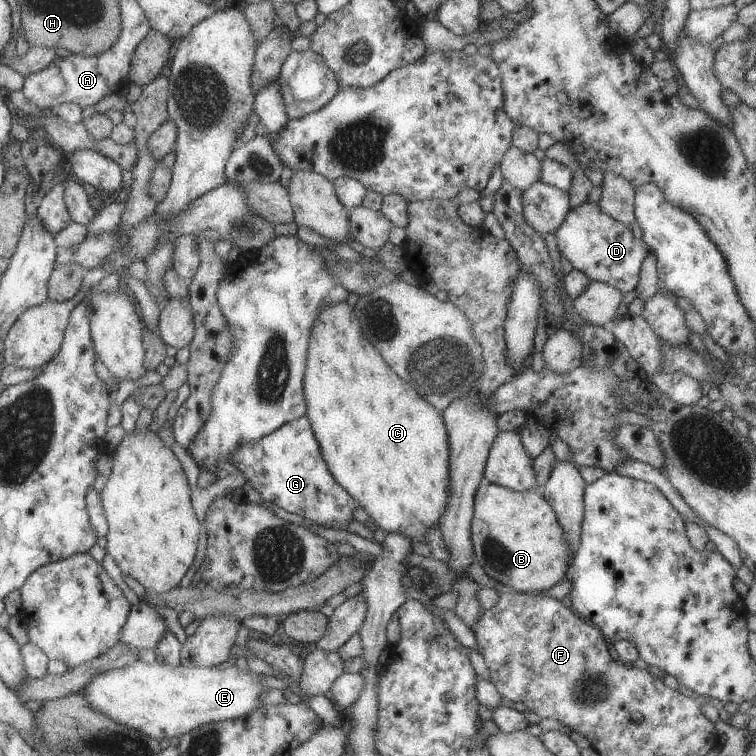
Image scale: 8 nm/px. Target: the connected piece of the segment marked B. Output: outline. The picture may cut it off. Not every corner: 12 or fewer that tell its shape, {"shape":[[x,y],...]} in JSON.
{"shape":[[482,480],[471,542],[486,575],[520,593],[573,561],[539,489]]}

